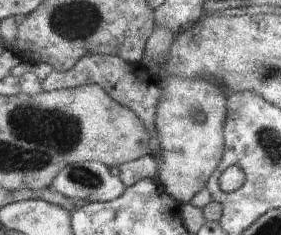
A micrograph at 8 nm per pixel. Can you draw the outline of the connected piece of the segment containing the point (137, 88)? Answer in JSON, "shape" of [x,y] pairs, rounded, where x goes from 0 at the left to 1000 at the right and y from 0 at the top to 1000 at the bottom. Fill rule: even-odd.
{"shape":[[[306,230],[270,268],[256,298],[210,306],[185,298],[185,311],[146,349],[164,391],[267,374],[306,357],[342,357],[374,374],[388,404],[416,426],[420,438],[470,460],[480,485],[505,511],[505,523],[530,549],[530,630],[534,660],[555,677],[573,677],[573,626],[559,570],[559,455],[569,451],[573,421],[587,409],[587,383],[577,370],[577,328],[541,302],[516,294],[509,260],[463,268],[427,251],[416,234],[391,230]]]}

